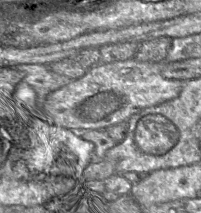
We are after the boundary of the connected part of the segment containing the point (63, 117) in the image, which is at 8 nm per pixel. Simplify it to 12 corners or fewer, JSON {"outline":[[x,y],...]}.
{"outline":[[100,63],[57,96],[55,125],[106,130],[173,100],[160,63]]}

